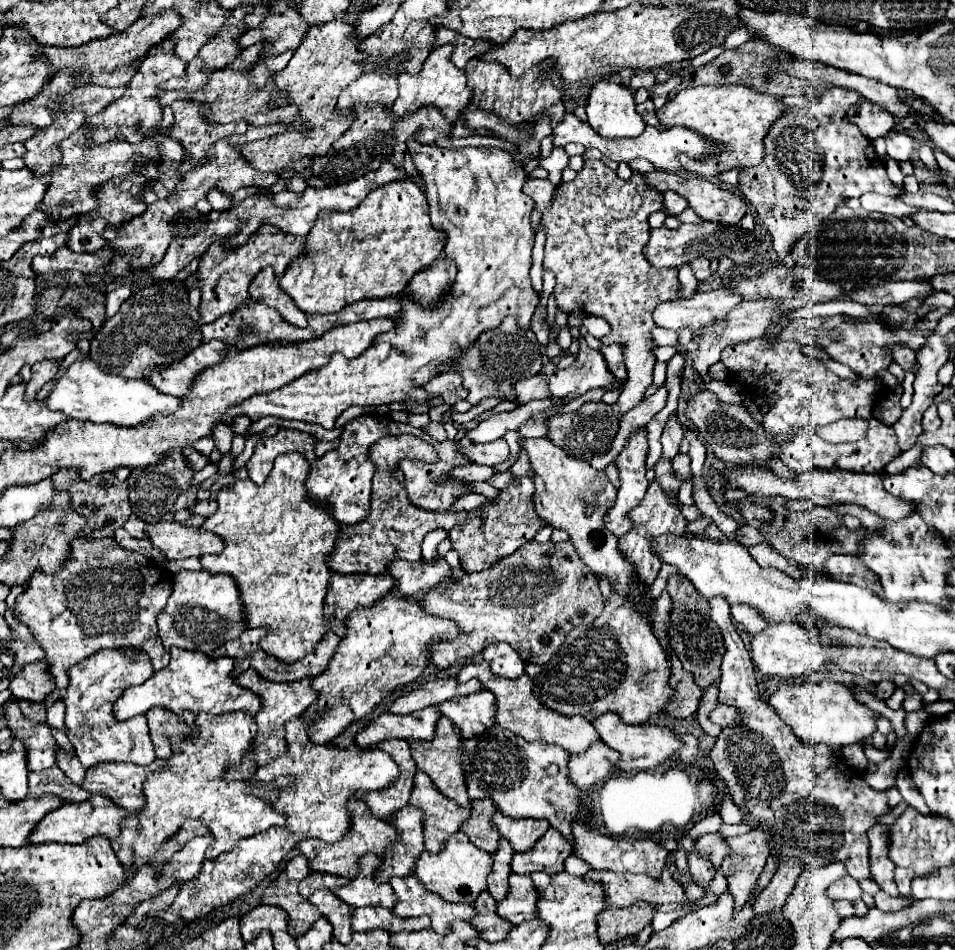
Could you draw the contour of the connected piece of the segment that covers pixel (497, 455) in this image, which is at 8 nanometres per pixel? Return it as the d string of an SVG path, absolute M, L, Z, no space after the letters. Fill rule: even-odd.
M504 438L494 440L494 442L486 442L486 444L470 444L470 446L458 444L456 452L462 454L472 464L494 466L494 464L508 460L508 444Z

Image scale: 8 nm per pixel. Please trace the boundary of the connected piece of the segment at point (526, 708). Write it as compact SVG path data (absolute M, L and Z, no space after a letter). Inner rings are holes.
M476 660L476 662L464 664L456 674L456 680L460 680L460 682L466 682L468 678L480 680L482 688L494 694L494 698L496 698L494 722L508 728L516 736L522 736L528 742L542 740L546 744L556 744L570 754L580 754L592 742L598 740L598 732L594 730L594 726L588 720L584 720L584 716L562 716L562 714L556 714L556 712L548 710L546 706L542 706L536 700L536 696L532 694L532 678L528 678L526 674L518 676L518 678L498 678L490 672L488 662Z

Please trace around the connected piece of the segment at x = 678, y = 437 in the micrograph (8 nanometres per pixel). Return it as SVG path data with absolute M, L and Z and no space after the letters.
M670 416L668 424L664 428L664 434L662 434L662 458L674 460L674 456L680 450L682 438L684 438L684 432L682 432L682 426L680 426L678 418Z

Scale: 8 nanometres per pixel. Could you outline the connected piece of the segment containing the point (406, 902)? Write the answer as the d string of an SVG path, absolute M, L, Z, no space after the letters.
M416 876L406 878L390 878L390 884L396 892L396 906L392 912L400 918L412 918L412 916L430 916L432 930L436 934L448 934L448 926L452 920L466 920L470 922L472 916L476 916L476 910L470 904L450 904L444 902L440 896L430 894Z

